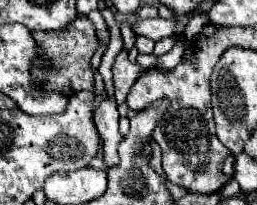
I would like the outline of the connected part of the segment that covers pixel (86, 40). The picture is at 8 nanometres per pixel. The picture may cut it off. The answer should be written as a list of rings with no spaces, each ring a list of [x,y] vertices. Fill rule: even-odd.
[[[80,17],[66,29],[34,31],[32,35],[40,43],[42,57],[52,65],[52,71],[46,73],[46,77],[42,77],[42,79],[48,79],[48,81],[42,81],[46,91],[58,91],[58,93],[64,93],[68,97],[82,91],[82,89],[94,91],[94,71],[92,71],[90,59],[92,59],[96,47],[100,45],[100,41],[98,41],[98,35],[96,35],[90,19]]]

